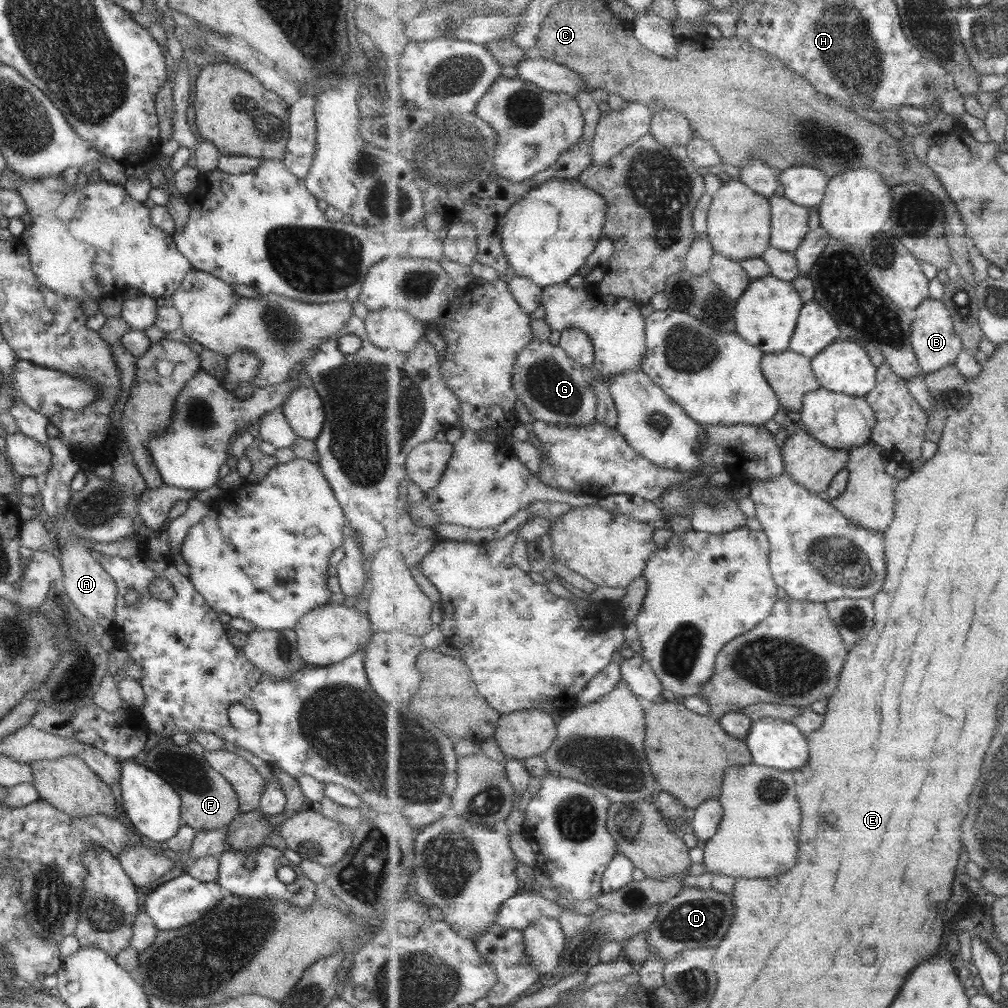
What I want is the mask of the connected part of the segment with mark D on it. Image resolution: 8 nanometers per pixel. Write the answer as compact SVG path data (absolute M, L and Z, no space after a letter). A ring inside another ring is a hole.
M687 887L677 896L660 905L655 922L648 931L646 939L651 956L660 956L665 962L671 962L682 950L699 947L718 947L729 933L735 918L736 908L732 897L715 890Z

